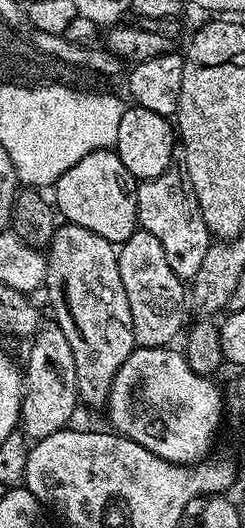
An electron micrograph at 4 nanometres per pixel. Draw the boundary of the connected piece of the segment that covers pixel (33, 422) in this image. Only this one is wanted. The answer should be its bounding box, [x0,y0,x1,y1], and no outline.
[20,319,80,441]

